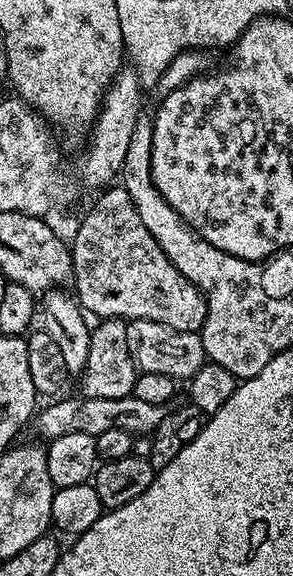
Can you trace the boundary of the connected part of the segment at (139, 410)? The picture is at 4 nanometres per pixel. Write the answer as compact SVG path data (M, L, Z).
M132 395L123 399L85 397L84 399L80 399L81 401L76 401L73 397L65 397L62 401L59 400L50 400L48 402L50 405L46 409L41 407L34 412L31 422L31 430L33 429L34 435L37 436L34 438L48 443L59 439L59 435L82 433L83 435L98 437L99 435L103 435L103 431L111 431L111 427L119 427L123 431L134 435L149 435L152 434L155 427L159 427L159 423L167 412L164 405L143 403L143 399Z

